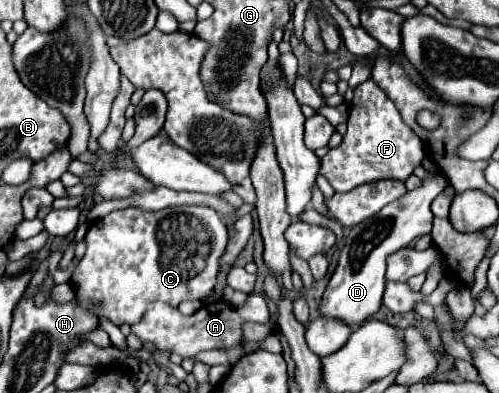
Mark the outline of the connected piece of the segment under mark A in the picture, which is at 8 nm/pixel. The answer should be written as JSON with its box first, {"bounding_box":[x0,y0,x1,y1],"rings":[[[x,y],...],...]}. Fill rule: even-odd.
{"bounding_box":[132,295,270,357],"rings":[[[250,295],[244,307],[232,307],[226,301],[212,303],[208,307],[202,307],[190,317],[184,317],[176,307],[170,307],[168,303],[152,303],[148,311],[144,313],[142,321],[132,325],[132,333],[142,343],[154,343],[156,349],[170,349],[172,353],[178,353],[182,357],[194,357],[200,351],[206,349],[228,349],[234,345],[240,345],[242,337],[242,323],[254,321],[254,323],[266,323],[270,319],[270,311],[266,305],[266,299],[260,295]]]}

